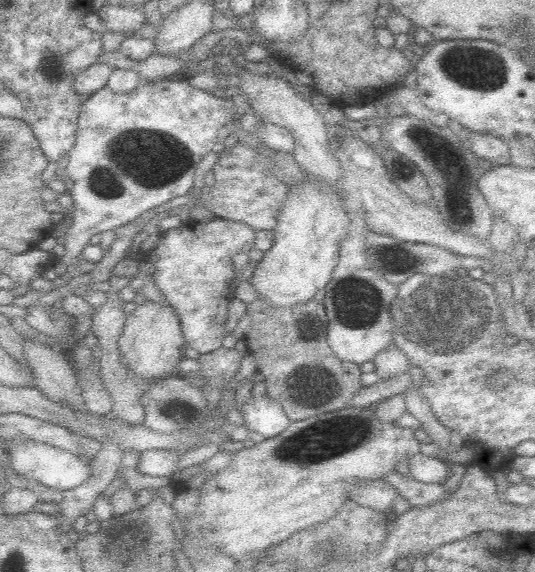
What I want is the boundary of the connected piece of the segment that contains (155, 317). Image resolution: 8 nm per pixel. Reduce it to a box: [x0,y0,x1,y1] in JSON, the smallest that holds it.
[118,296,186,382]

